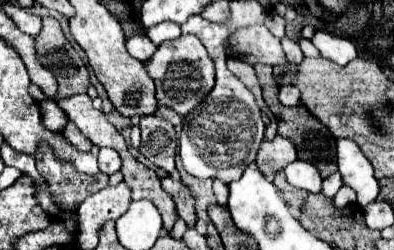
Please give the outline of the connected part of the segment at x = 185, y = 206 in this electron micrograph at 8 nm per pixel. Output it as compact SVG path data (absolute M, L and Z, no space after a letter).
M171 175L163 177L161 185L173 197L173 201L177 205L177 213L187 223L187 227L195 227L197 215L195 215L195 197L193 197L191 189L183 181L173 179Z

